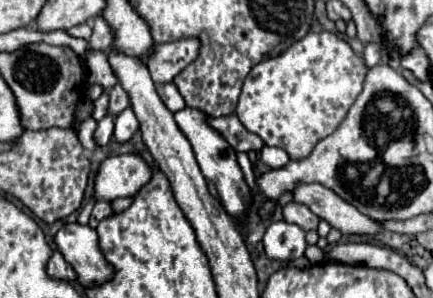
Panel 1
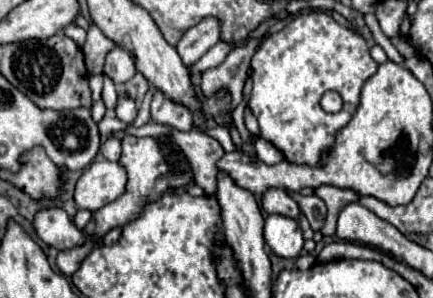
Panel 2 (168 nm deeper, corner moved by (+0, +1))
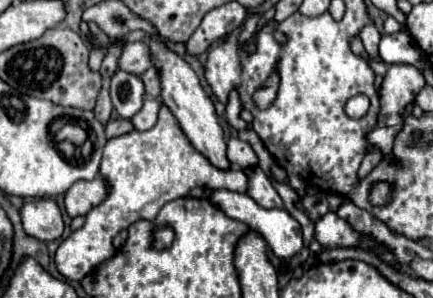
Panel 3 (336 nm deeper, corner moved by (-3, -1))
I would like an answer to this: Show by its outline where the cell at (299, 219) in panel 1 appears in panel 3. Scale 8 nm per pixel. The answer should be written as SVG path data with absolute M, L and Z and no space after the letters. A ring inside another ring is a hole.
M256 165L256 167L248 167L244 169L248 173L248 181L250 181L250 187L248 187L248 195L258 203L262 205L264 209L272 209L272 207L278 207L282 209L284 203L280 199L280 195L276 193L274 185L270 183L270 179L266 177L266 173Z

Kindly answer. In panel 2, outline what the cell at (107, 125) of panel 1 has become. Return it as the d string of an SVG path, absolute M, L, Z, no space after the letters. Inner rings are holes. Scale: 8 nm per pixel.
M103 75L103 101L107 107L115 107L115 103L117 103L115 83L107 75Z

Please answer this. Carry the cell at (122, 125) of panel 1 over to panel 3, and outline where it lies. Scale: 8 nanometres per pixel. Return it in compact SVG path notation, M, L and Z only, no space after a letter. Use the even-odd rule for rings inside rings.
M116 71L110 85L110 97L114 109L122 119L132 119L144 101L144 85L140 77L132 77L130 73Z

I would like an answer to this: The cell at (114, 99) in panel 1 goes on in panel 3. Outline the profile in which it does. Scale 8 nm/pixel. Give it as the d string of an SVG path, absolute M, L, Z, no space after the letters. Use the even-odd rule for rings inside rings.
M148 69L140 75L142 83L144 83L144 89L146 89L146 95L152 95L152 97L158 97L160 95L160 81L158 81L158 73L156 69Z

